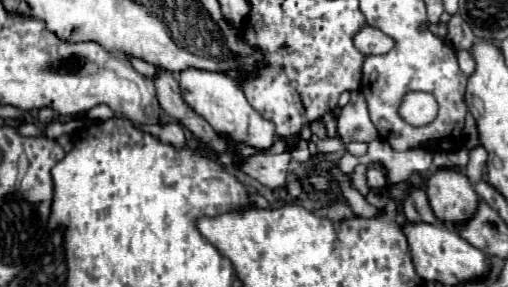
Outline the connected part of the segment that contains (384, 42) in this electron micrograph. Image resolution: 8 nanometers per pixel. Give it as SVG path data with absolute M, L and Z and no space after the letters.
M365 25L363 29L359 29L353 35L353 43L363 55L379 55L379 53L387 53L391 49L393 39L387 37L383 31L379 31L371 25Z

